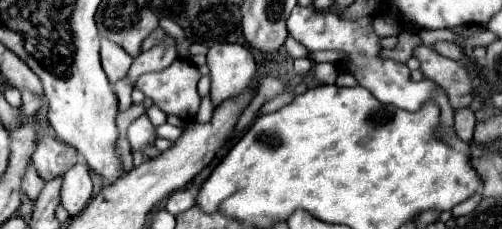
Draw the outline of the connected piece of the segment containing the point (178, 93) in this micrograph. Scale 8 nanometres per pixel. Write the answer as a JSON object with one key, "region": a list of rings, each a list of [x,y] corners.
{"region":[[[175,60],[161,72],[139,76],[135,86],[165,114],[197,116],[201,104],[201,96],[197,92],[199,78],[199,68],[193,62]]]}

